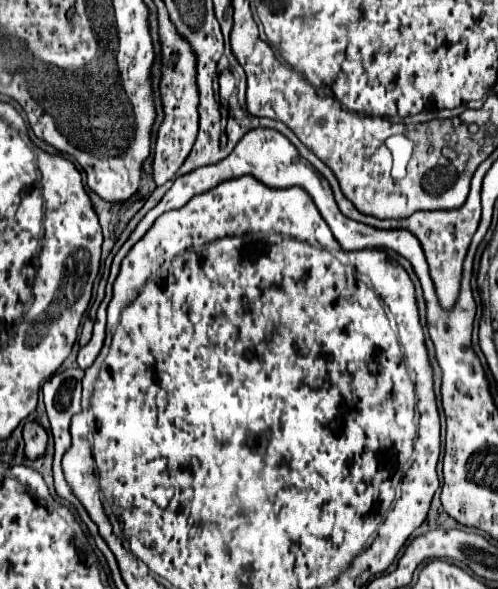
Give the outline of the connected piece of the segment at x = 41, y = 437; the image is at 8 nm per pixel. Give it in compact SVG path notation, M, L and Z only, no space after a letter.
M36 421L26 423L24 425L24 443L26 443L26 457L28 459L36 459L46 451L46 443L48 443L48 435L44 431L44 427Z

